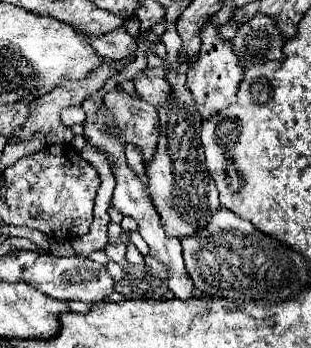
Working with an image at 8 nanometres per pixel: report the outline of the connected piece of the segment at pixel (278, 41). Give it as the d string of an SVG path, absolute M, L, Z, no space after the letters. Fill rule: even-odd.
M254 16L242 24L234 36L234 54L242 68L258 66L268 60L282 60L284 38L270 16Z

